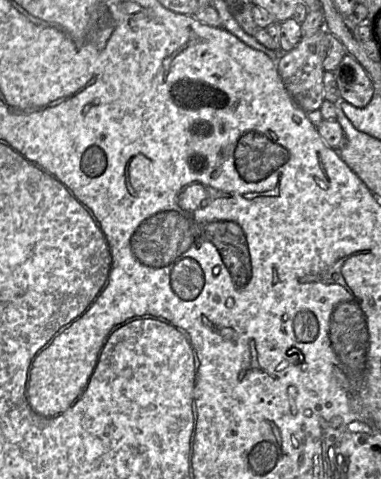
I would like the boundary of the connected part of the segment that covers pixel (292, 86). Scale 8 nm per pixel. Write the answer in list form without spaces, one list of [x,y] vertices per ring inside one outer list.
[[[324,28],[316,32],[310,37],[302,37],[300,42],[290,51],[281,53],[280,58],[277,60],[277,71],[281,80],[292,99],[300,106],[304,111],[311,112],[320,109],[322,102],[324,101],[324,68],[323,60],[326,53],[327,37],[325,36],[328,31]]]

